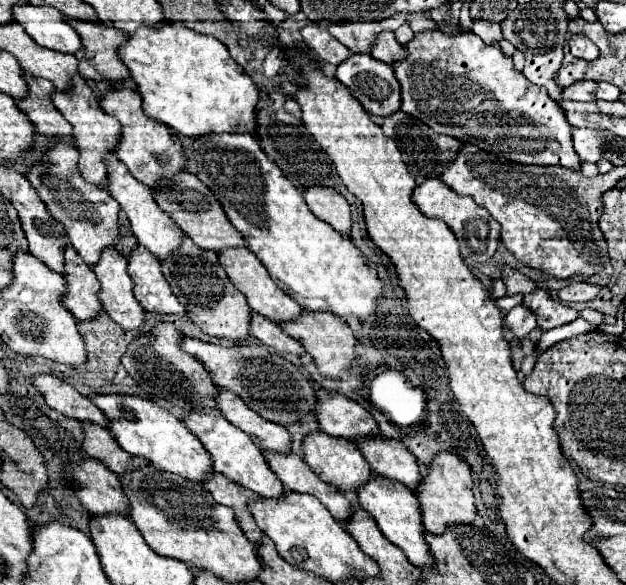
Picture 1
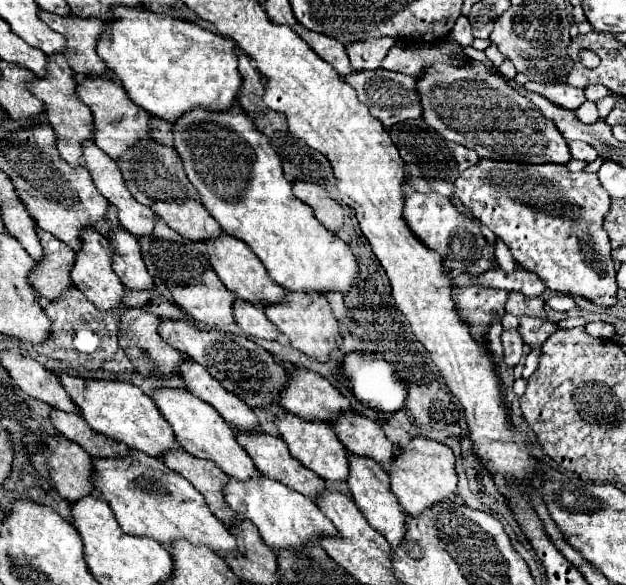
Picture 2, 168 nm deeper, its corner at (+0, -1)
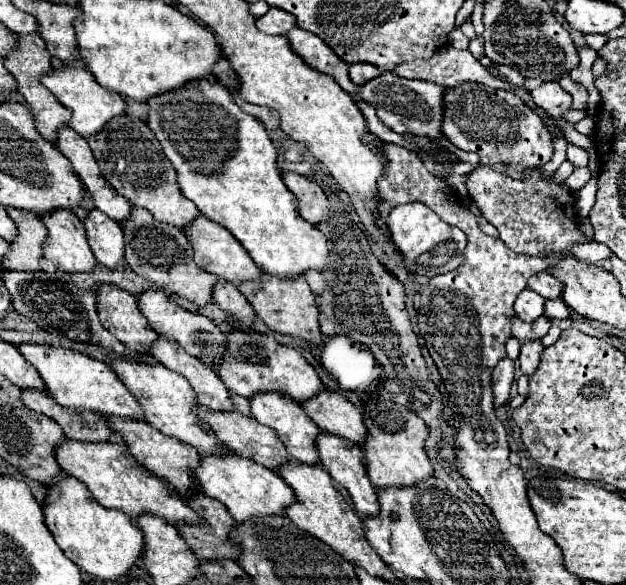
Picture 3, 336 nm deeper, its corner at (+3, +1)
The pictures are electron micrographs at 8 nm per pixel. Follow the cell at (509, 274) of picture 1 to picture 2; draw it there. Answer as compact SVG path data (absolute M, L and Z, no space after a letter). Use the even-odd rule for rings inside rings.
M510 291L510 297L506 301L506 311L512 315L536 315L546 317L544 313L544 297L522 297L514 291Z

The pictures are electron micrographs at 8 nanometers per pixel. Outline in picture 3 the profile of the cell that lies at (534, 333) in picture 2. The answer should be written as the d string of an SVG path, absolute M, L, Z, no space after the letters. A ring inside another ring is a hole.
M529 341L521 345L521 355L519 355L519 367L523 371L523 375L533 375L535 369L539 367L539 357L543 353L543 345L541 341Z

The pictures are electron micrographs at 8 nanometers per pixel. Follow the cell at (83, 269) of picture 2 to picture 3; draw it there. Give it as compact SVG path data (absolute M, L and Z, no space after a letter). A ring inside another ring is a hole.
M55 209L41 215L47 227L43 257L53 261L65 273L89 273L95 267L95 255L87 243L86 231L71 209Z

